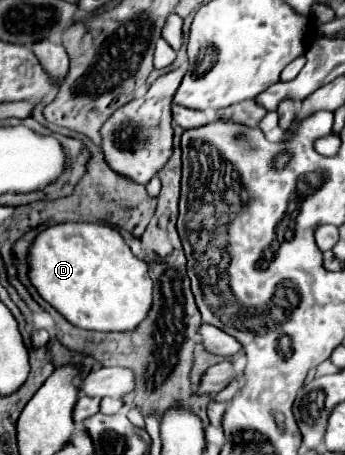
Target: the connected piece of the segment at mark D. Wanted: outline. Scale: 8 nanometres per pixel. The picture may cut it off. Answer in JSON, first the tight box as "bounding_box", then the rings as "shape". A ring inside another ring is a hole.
{"bounding_box":[29,222,153,332],"shape":[[[67,222],[47,228],[33,240],[29,266],[31,284],[43,296],[43,300],[47,300],[77,328],[99,332],[131,332],[147,318],[147,312],[151,310],[153,280],[149,276],[147,262],[137,258],[125,244],[123,236],[109,226],[89,222]]]}

